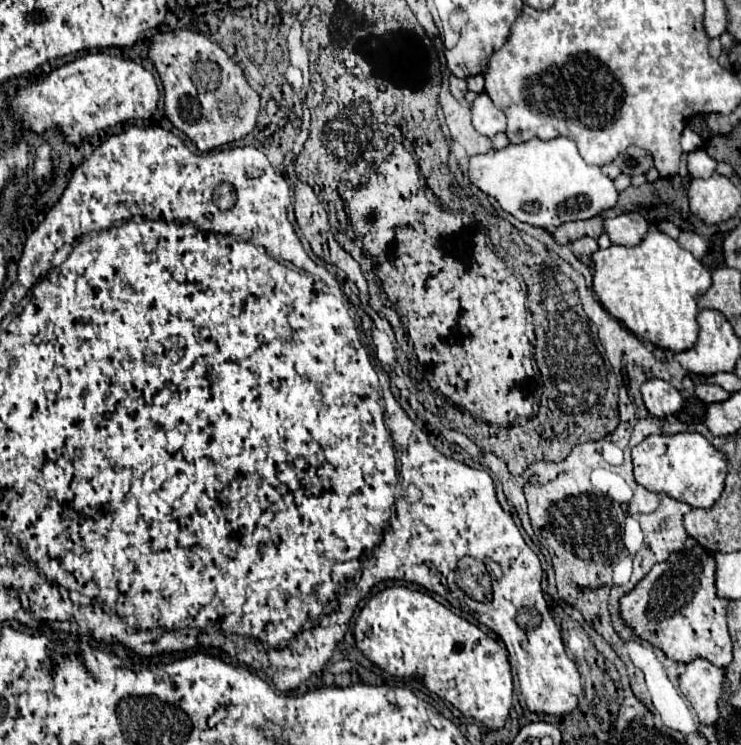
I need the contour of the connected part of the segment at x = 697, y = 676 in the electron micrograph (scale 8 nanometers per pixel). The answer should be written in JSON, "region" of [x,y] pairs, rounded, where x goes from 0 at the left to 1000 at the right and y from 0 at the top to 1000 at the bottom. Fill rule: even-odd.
{"region":[[[938,885],[927,890],[924,903],[919,903],[916,917],[922,933],[930,938],[949,973],[962,973],[970,962],[968,941],[973,933],[973,917],[978,903],[954,885]]]}

